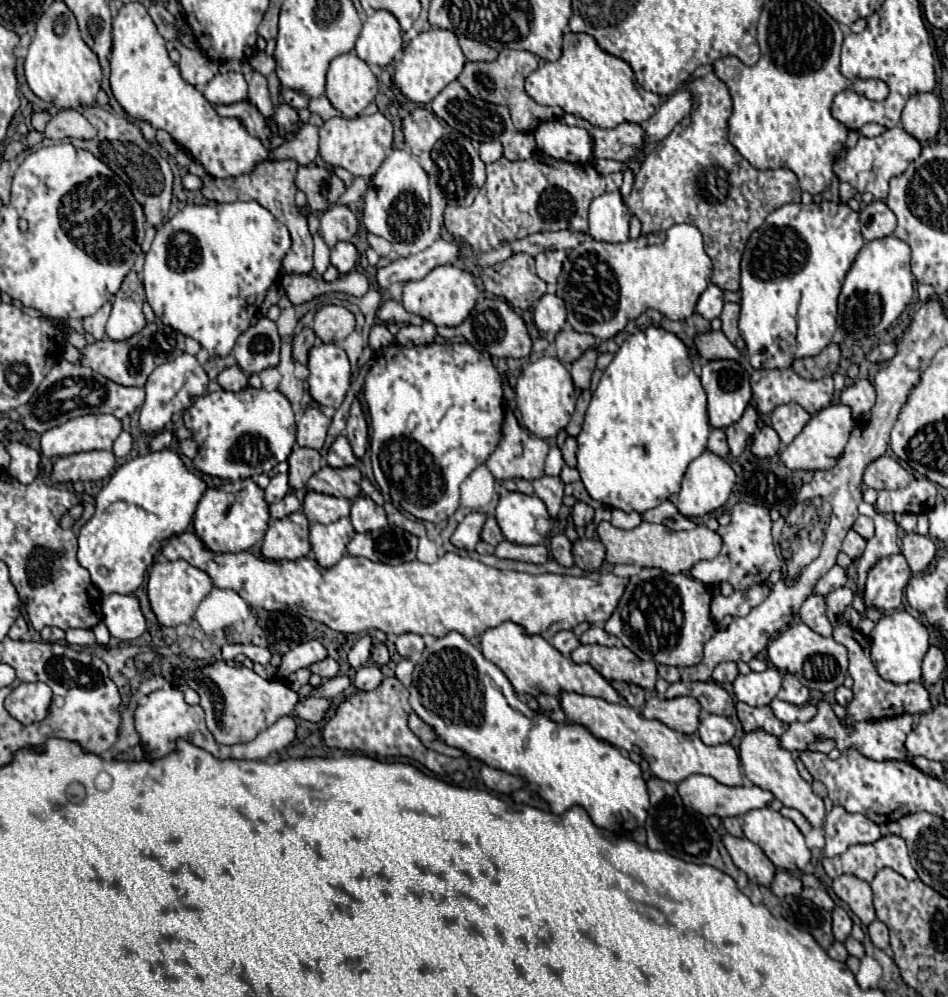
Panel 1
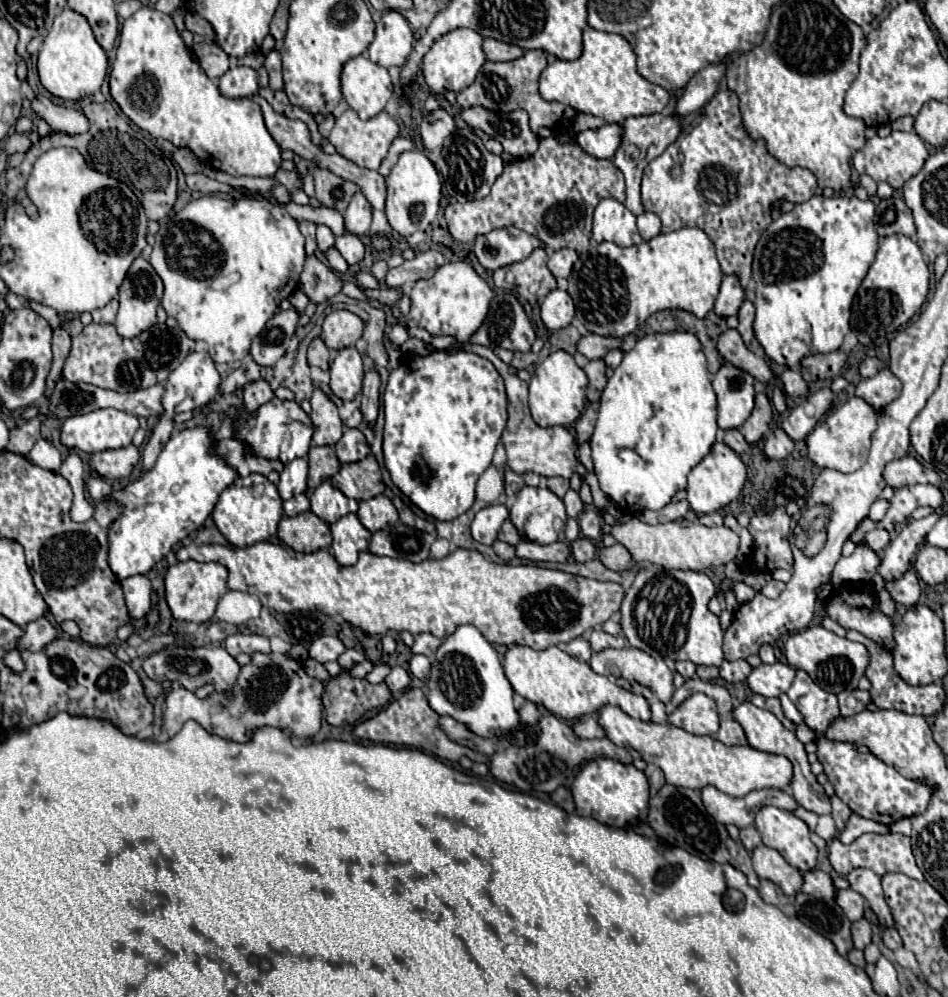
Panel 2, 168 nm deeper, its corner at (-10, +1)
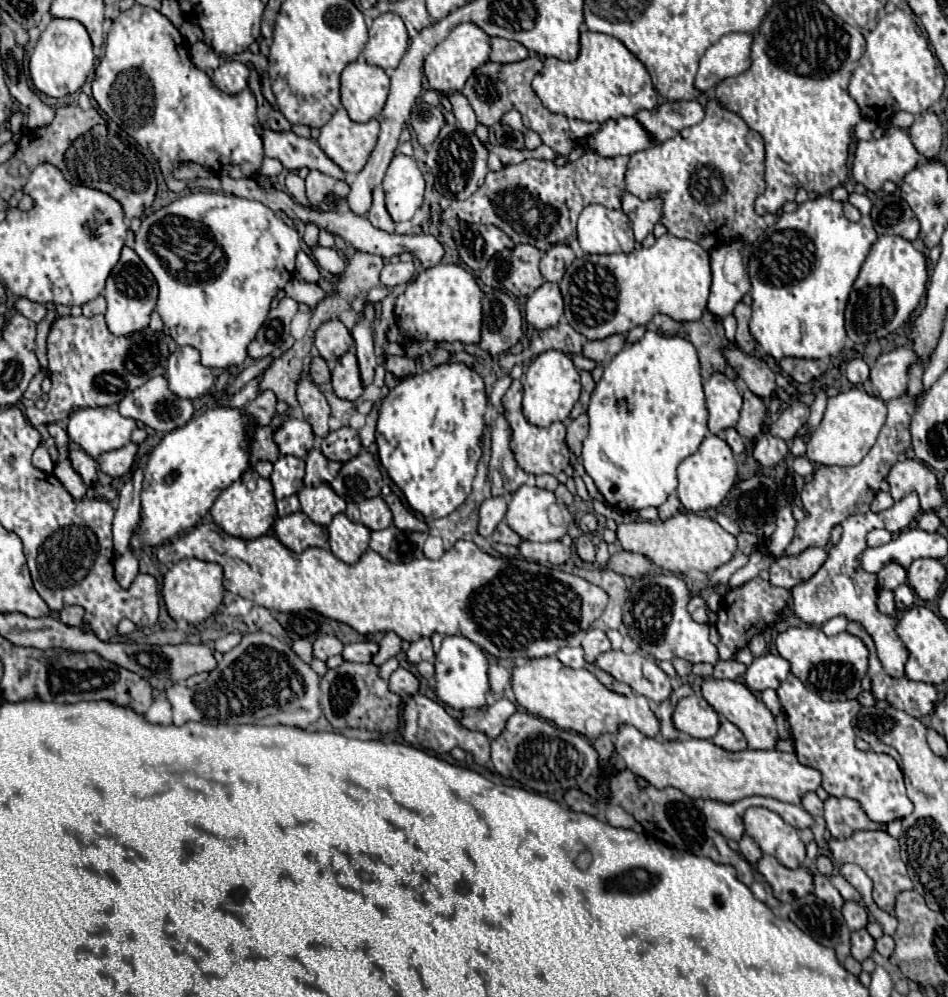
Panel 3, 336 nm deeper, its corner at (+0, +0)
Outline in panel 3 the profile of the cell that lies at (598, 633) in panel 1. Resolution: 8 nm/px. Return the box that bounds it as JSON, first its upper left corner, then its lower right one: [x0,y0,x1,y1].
[583,630,611,664]

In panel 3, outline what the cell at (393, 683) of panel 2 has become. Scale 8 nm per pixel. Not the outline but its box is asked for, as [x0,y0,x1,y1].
[389,668,419,698]

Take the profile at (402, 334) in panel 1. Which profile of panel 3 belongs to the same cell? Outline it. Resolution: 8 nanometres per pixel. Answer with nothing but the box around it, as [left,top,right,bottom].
[501,380,569,476]

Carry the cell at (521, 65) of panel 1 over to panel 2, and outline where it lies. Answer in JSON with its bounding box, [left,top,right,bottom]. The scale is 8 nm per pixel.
[457,51,565,137]

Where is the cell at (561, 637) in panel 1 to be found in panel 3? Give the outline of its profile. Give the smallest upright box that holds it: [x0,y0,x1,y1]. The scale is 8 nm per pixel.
[557,646,585,668]

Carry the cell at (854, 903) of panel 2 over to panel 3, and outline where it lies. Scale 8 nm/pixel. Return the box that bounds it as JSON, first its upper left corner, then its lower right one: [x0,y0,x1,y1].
[841,902,867,930]

